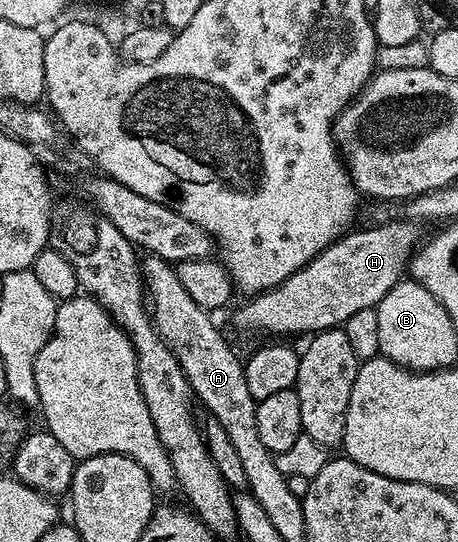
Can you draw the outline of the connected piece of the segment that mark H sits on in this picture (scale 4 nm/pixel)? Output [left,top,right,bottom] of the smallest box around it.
[235,219,421,335]

